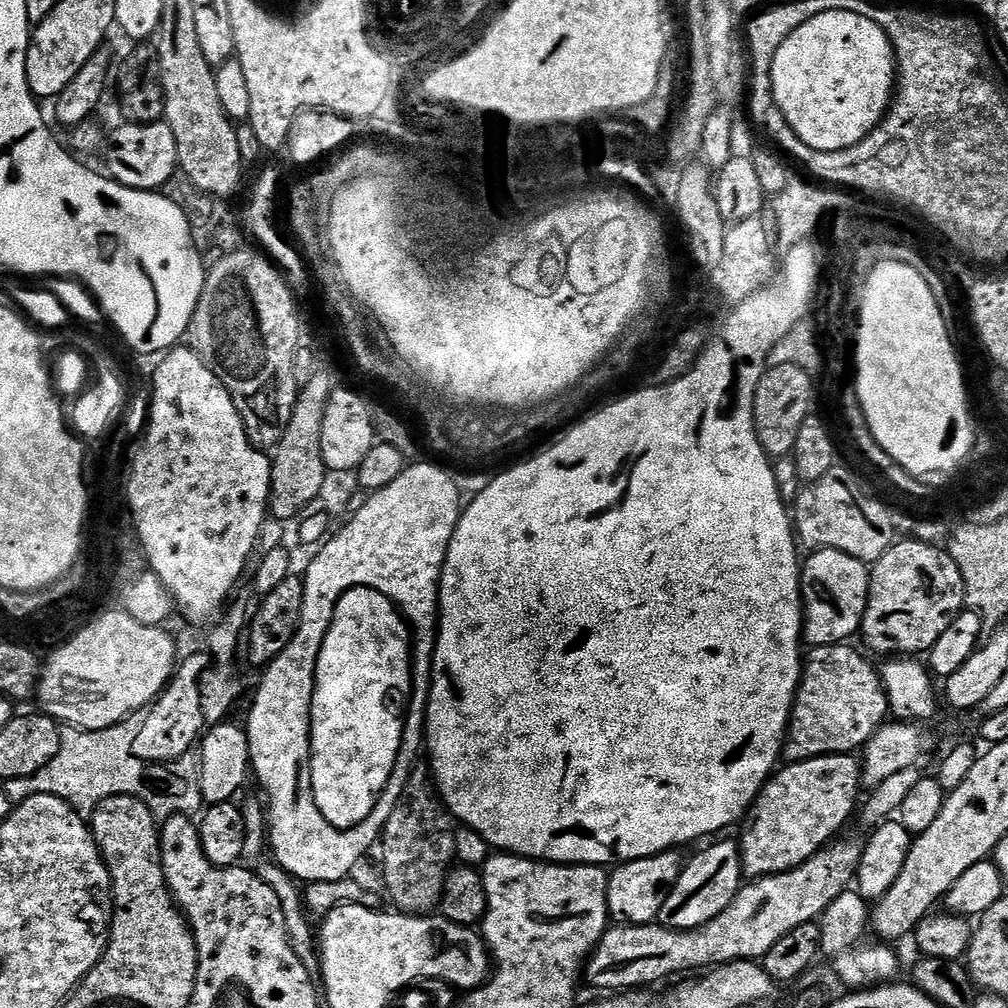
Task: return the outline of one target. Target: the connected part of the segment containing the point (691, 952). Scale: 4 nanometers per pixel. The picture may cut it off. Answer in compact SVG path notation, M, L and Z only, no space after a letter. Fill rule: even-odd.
M852 840L846 841L845 844L840 843L833 842L821 848L809 860L802 862L802 866L792 868L788 872L762 876L745 883L730 902L730 906L726 906L726 910L722 910L718 918L706 922L701 928L677 930L664 928L659 922L609 927L586 961L586 980L596 988L609 988L607 990L609 993L616 994L621 990L640 990L645 986L656 986L652 984L674 975L675 972L692 974L690 972L695 968L707 969L709 966L732 964L735 960L763 961L764 956L770 954L773 946L784 935L790 934L790 930L819 921L826 906L830 906L830 902L838 898L838 894L849 891L856 875L856 868L860 865L862 848L859 843L855 844Z

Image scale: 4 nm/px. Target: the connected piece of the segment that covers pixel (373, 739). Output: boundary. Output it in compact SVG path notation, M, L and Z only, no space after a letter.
M351 588L340 595L316 663L310 706L312 755L306 765L307 779L312 779L310 798L330 826L341 830L358 826L370 818L382 790L386 790L404 741L408 696L413 695L413 663L410 625L390 598L373 588Z

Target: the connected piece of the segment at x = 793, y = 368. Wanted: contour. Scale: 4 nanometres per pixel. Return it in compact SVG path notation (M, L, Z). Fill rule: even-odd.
M773 363L758 382L754 394L754 426L758 434L758 442L767 450L769 456L779 458L795 453L798 442L798 430L802 430L802 422L813 415L812 399L816 392L812 389L814 377L806 374L796 363Z

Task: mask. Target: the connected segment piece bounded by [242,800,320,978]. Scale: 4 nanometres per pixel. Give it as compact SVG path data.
M248 800L245 804L242 804L242 811L244 813L243 859L245 861L249 860L250 863L248 864L254 866L256 875L260 876L262 882L266 882L266 886L270 886L270 890L274 890L278 903L282 905L282 914L286 918L286 934L288 935L290 946L294 950L294 954L298 954L298 962L302 962L302 966L306 966L306 974L316 978L320 975L318 936L314 931L314 924L312 928L311 922L313 923L313 921L304 907L301 885L297 883L285 868L281 868L275 859L267 858L268 860L260 860L263 858L264 852L266 856L266 808L263 803L261 804L256 800Z

